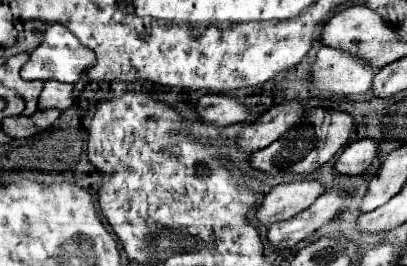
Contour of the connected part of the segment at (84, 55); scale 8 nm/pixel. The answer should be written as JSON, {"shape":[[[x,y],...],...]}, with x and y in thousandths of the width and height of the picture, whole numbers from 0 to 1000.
{"shape":[[[133,86],[113,109],[108,154],[74,199],[74,229],[54,252],[54,289],[59,297],[143,297],[157,312],[187,312],[201,274],[211,274],[221,252],[236,244],[236,207],[231,192],[211,184],[172,109],[162,109],[147,86]]]}

